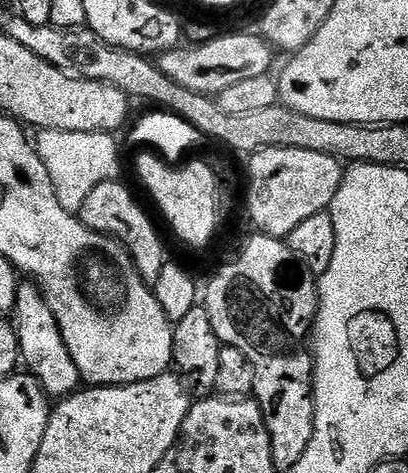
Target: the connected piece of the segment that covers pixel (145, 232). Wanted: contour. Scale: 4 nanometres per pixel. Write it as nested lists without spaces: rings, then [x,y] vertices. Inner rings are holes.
[[[121,182],[97,184],[95,190],[83,202],[80,218],[86,226],[94,228],[96,232],[104,232],[106,236],[113,236],[131,254],[139,274],[150,282],[159,278],[163,266],[167,262],[165,244],[157,233],[155,225],[149,221],[149,216],[137,205],[137,200],[121,185]]]

